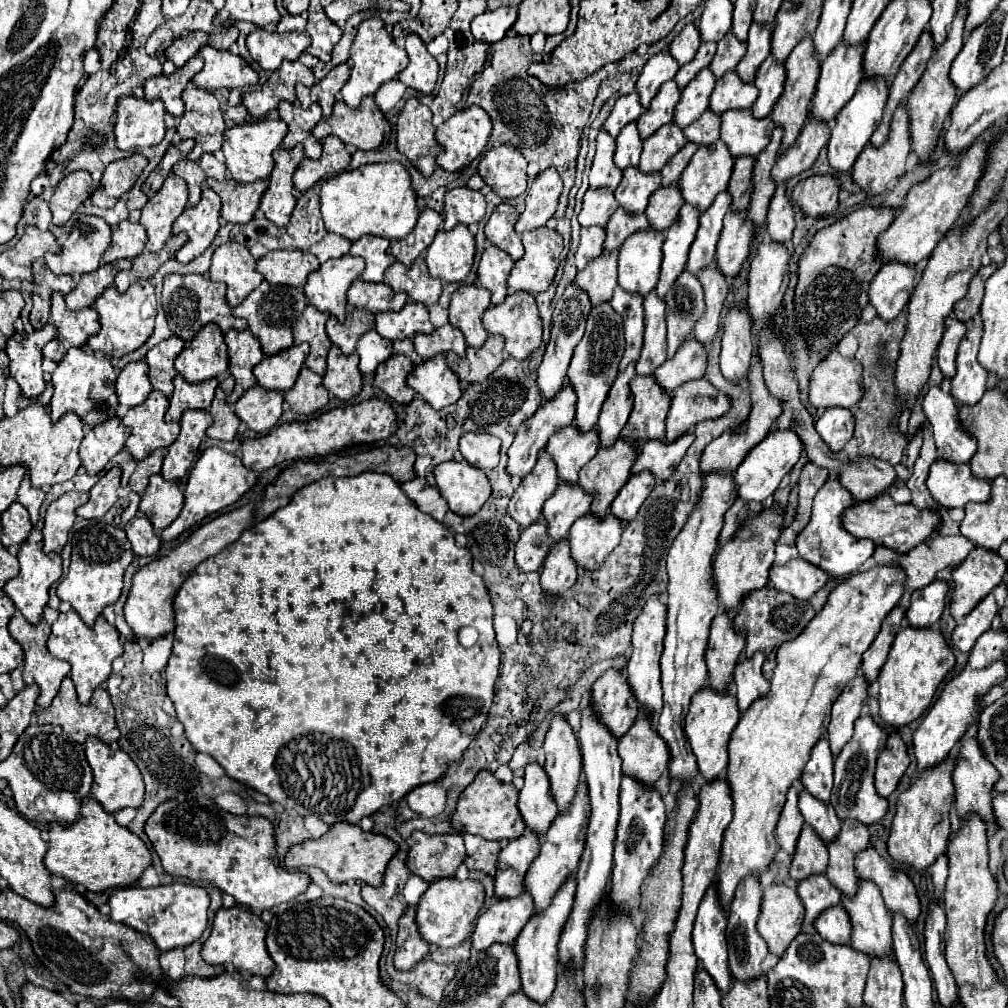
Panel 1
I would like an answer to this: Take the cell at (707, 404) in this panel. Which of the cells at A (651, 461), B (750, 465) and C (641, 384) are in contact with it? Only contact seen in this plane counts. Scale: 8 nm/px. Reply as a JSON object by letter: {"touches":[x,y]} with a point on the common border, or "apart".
{"A":{"touches":[678,438]},"B":"apart","C":{"touches":[665,419]}}

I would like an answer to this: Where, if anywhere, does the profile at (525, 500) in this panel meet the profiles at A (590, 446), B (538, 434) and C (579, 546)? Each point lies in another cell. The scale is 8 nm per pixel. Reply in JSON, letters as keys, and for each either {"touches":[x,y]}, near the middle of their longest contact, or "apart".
{"A":{"touches":[554,464]},"B":{"touches":[535,464]},"C":"apart"}

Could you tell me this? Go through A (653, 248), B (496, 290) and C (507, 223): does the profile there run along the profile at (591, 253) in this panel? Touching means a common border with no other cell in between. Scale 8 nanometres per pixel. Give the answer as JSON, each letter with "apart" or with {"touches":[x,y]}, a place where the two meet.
{"A":"apart","B":"apart","C":"apart"}

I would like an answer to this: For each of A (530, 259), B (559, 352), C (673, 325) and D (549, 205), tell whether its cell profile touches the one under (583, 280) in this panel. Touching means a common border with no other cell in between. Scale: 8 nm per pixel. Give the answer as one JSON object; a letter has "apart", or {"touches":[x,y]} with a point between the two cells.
{"A":"apart","B":{"touches":[584,292]},"C":"apart","D":"apart"}

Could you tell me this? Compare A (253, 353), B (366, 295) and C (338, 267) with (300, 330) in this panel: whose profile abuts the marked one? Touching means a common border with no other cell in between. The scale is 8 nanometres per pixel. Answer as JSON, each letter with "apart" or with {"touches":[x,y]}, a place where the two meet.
{"A":"apart","B":"apart","C":{"touches":[318,309]}}

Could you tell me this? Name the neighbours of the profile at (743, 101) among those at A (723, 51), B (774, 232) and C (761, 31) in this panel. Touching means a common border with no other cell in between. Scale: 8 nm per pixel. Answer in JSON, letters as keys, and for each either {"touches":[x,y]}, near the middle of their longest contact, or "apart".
{"A":{"touches":[724,74]},"B":"apart","C":{"touches":[740,78]}}

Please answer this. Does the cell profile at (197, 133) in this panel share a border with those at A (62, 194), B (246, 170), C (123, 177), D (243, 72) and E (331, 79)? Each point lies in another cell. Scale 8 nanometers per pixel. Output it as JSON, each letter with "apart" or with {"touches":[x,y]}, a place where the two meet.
{"A":"apart","B":{"touches":[222,138]},"C":"apart","D":{"touches":[205,90]},"E":"apart"}

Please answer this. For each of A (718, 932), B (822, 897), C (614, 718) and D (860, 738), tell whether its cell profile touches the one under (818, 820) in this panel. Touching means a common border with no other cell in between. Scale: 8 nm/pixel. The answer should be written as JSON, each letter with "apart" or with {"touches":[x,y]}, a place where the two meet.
{"A":"apart","B":"apart","C":"apart","D":{"touches":[835,812]}}

